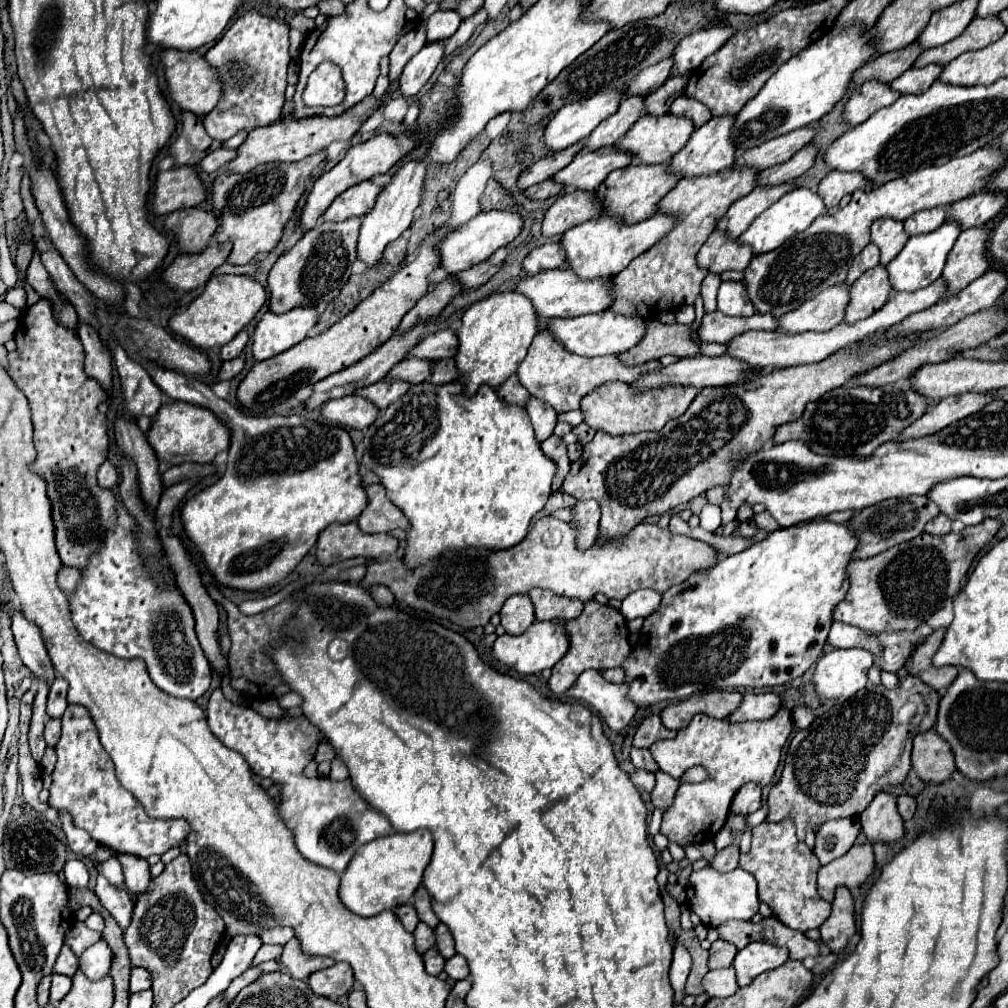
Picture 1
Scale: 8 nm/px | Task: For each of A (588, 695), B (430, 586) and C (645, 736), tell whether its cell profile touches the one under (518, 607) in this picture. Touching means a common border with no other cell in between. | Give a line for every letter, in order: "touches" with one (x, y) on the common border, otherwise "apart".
A: apart
B: touches (509, 597)
C: apart

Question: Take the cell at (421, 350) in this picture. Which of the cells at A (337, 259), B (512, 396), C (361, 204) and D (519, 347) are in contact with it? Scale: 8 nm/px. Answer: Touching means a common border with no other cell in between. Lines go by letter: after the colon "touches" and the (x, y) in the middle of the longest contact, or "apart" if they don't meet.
A: apart
B: apart
C: apart
D: touches (458, 343)

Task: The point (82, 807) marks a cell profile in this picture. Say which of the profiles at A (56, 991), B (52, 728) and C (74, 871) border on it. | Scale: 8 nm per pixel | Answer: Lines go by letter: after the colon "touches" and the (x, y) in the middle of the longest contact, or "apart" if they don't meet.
A: apart
B: touches (60, 733)
C: apart

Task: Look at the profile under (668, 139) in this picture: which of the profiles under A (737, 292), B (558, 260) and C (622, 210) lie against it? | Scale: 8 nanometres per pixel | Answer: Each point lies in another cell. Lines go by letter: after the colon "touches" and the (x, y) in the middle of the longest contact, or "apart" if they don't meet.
A: apart
B: apart
C: touches (651, 163)

